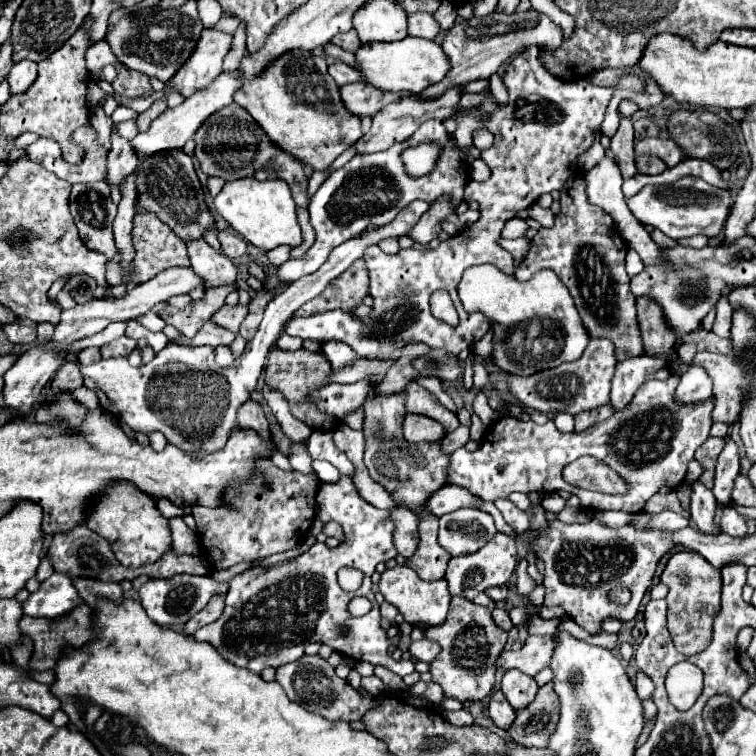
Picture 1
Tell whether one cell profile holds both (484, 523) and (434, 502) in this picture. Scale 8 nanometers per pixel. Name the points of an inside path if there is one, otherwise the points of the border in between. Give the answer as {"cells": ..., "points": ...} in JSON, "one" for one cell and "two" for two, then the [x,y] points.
{"cells":"two","points":[[439,517],[445,516],[450,512],[455,512],[456,510],[462,508],[478,507]]}

